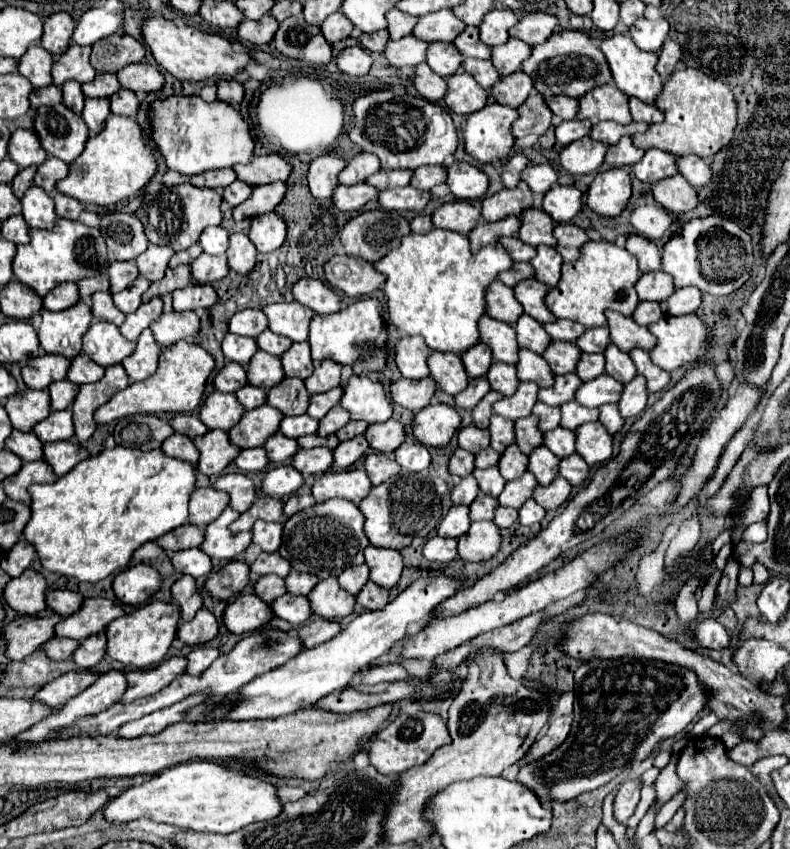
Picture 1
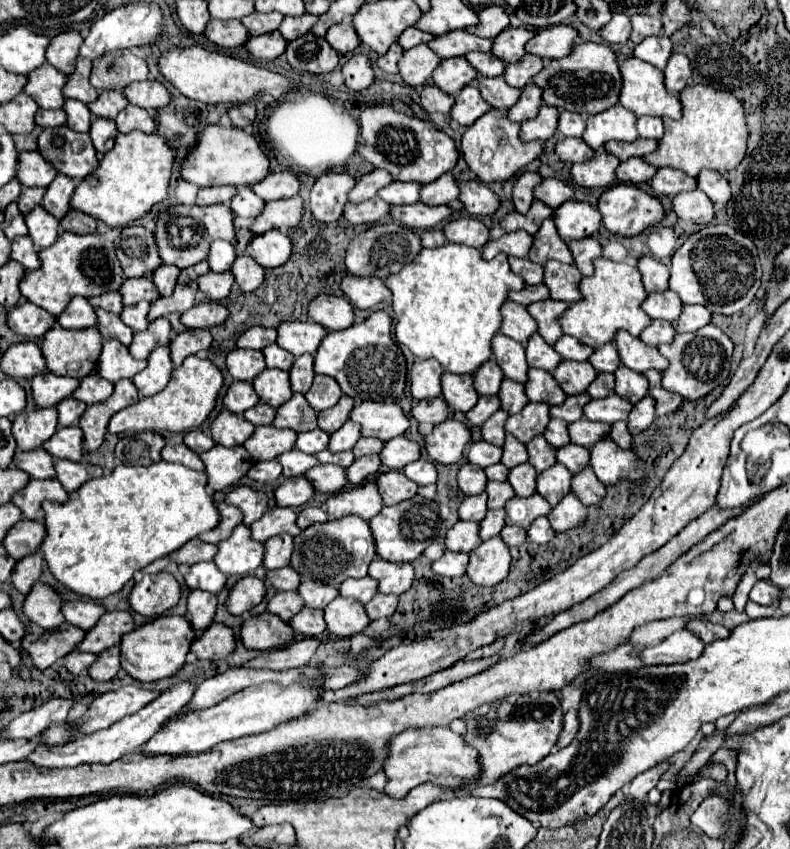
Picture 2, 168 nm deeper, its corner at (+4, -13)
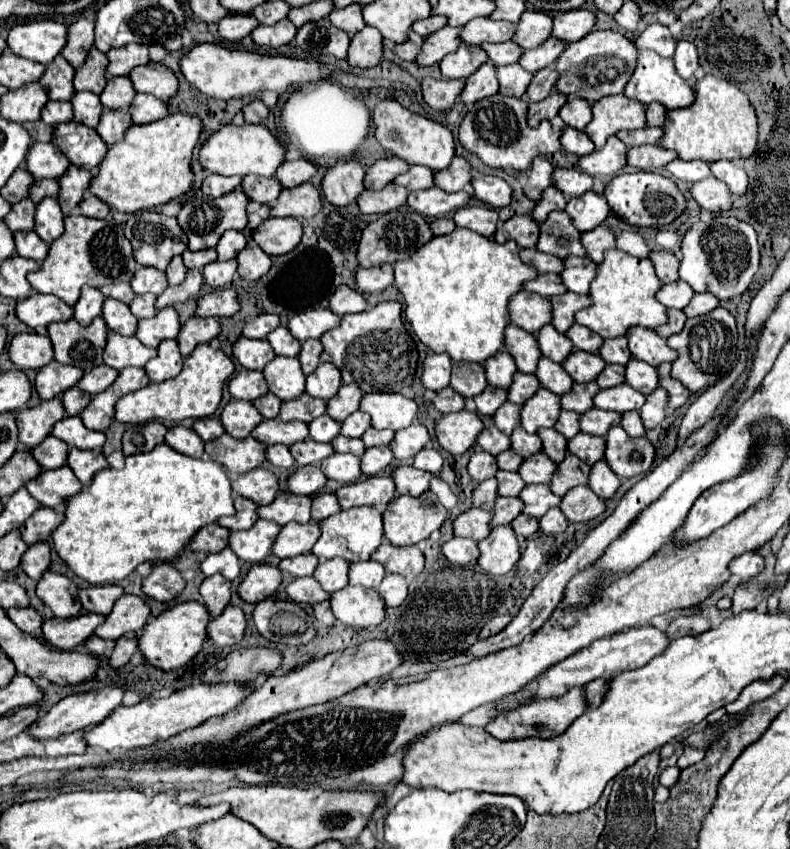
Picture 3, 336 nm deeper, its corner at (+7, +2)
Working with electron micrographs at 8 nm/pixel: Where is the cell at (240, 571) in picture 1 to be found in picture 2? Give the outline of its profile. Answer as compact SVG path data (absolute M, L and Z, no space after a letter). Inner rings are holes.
M248 575L248 577L242 577L234 585L226 605L228 605L228 611L232 615L244 615L252 607L260 605L264 601L264 597L266 597L266 585L264 585L264 581L254 577L254 575Z

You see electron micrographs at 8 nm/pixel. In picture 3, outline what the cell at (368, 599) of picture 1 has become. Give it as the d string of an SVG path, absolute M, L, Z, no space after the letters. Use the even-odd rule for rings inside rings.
M387 574L377 592L383 596L383 602L389 608L401 606L403 600L407 598L407 580L403 576L397 576L397 574Z

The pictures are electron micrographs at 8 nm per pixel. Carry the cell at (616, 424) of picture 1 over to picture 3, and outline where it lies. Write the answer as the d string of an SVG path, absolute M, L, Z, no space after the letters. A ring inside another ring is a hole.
M623 412L621 416L621 428L625 428L625 432L629 436L641 436L645 434L645 426L639 418L639 412Z

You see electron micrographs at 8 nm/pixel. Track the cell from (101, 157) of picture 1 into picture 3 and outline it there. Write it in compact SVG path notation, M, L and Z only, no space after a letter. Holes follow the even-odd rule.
M169 114L157 122L131 124L125 130L125 136L109 146L103 164L91 180L89 192L99 200L105 200L105 204L117 212L151 210L179 198L189 190L193 180L189 162L201 130L201 120L189 114Z

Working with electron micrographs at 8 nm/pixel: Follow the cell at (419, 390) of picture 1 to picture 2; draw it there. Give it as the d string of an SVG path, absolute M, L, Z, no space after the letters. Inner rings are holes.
M442 397L436 399L424 399L424 401L414 401L412 403L412 417L416 421L428 421L432 425L438 425L446 421L448 415L448 403Z

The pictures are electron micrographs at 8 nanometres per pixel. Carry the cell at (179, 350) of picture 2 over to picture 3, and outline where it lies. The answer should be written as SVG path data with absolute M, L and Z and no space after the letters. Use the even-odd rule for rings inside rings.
M189 318L183 326L181 332L177 334L177 344L183 356L189 356L197 344L211 342L219 334L219 320L217 318Z

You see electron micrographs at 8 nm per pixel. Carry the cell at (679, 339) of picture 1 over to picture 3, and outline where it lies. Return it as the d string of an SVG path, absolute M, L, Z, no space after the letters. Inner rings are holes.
M721 306L705 316L689 318L679 334L673 334L667 338L667 344L679 354L671 368L673 378L679 380L685 388L689 388L693 394L725 378L727 372L733 368L733 364L737 364L735 318Z

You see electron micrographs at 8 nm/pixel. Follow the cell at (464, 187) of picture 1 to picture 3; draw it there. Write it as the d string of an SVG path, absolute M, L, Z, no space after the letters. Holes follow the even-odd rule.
M499 176L473 180L473 190L475 190L475 198L491 208L503 208L511 202L511 186Z

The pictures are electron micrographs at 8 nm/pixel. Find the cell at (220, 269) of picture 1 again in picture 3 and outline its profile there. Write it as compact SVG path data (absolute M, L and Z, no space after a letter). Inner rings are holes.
M229 260L229 262L213 262L213 264L207 264L203 268L203 276L205 276L205 284L209 284L211 288L221 288L225 284L229 284L235 276L235 270L237 270L237 262L235 260Z

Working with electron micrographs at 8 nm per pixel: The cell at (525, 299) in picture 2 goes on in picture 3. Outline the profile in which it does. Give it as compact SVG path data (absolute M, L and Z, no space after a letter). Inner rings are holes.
M539 274L537 280L525 282L525 290L549 298L549 296L555 296L555 294L563 294L565 286L561 284L559 274Z

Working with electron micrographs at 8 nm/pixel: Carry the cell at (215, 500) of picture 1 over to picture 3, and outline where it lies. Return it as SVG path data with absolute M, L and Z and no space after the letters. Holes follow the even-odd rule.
M235 496L235 514L229 518L221 518L217 520L217 524L229 528L229 530L247 530L253 526L253 522L257 520L257 512L255 512L257 504L253 504L251 500L243 498L243 496Z

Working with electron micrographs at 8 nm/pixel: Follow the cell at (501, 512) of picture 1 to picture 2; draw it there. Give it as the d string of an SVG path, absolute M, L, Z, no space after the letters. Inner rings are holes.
M508 525L508 527L504 527L502 539L504 539L504 543L506 543L506 545L514 547L514 545L522 545L522 543L524 543L524 541L528 539L528 535L526 535L526 529L522 529L522 527L512 527L512 525Z

